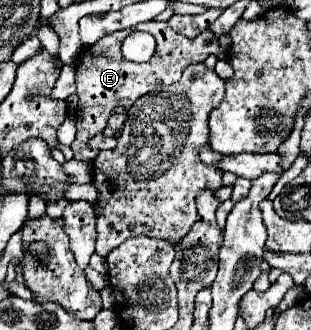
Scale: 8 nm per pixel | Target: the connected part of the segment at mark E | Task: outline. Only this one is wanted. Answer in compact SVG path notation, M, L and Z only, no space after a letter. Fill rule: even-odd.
M158 22L139 23L139 30L149 32L157 42L153 58L149 62L145 62L145 64L127 62L121 56L121 44L123 44L125 36L129 34L129 30L115 32L115 36L103 38L95 46L89 46L89 48L85 48L81 52L81 60L77 64L77 96L79 96L79 106L77 106L77 116L75 116L75 120L77 120L77 136L75 136L73 144L71 144L73 156L77 160L97 158L99 150L89 150L87 142L95 134L103 132L113 108L117 108L117 106L129 108L129 106L133 106L133 102L139 96L149 94L149 92L157 92L157 90L161 90L161 88L165 88L169 84L179 82L185 66L189 66L191 62L203 62L211 54L215 54L217 60L225 58L225 52L221 50L219 40L209 30L201 32L195 40L189 40L189 38L177 34L171 26L162 26L162 23Z

